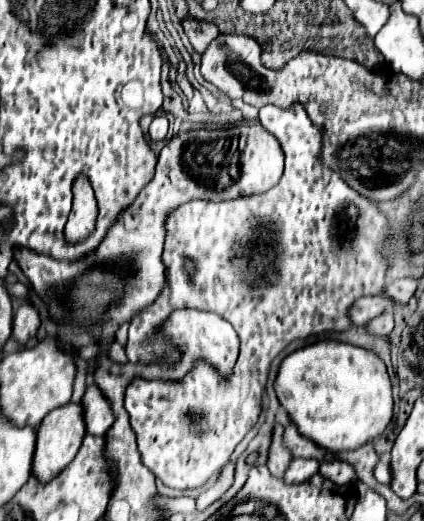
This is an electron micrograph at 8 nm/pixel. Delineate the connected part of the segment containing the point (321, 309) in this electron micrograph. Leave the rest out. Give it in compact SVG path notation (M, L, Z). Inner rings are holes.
M263 106L259 110L259 122L279 140L285 152L281 182L263 194L239 196L227 202L195 200L191 206L188 202L171 212L165 223L165 286L151 306L133 317L128 330L125 351L129 362L135 364L179 362L181 350L159 332L163 322L177 308L215 312L231 322L241 340L239 358L229 380L221 380L209 366L195 366L181 382L149 382L135 378L127 388L125 410L131 416L133 432L137 432L143 464L165 482L165 486L177 490L201 488L213 472L219 472L229 464L235 446L255 426L261 414L261 396L265 392L269 364L285 346L297 338L309 338L311 334L341 332L349 328L347 308L357 298L383 292L383 274L387 270L381 252L383 224L389 224L385 214L375 202L349 188L337 172L323 166L319 160L323 148L321 132L307 118L303 106L295 110ZM189 256L193 256L193 262L197 264L193 278L185 268L185 258Z

